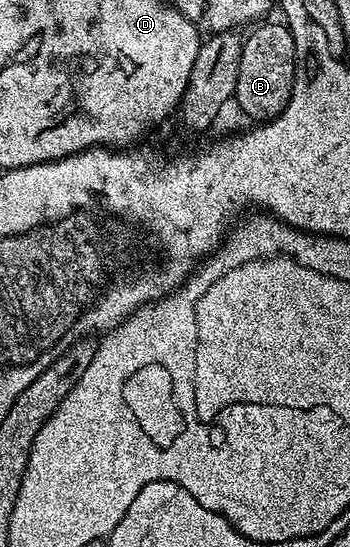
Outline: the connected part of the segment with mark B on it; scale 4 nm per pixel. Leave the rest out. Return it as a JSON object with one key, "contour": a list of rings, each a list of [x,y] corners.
{"contour":[[[263,21],[246,32],[242,40],[240,65],[237,68],[237,83],[234,102],[248,115],[251,121],[275,119],[289,105],[295,80],[295,42],[286,22]]]}

